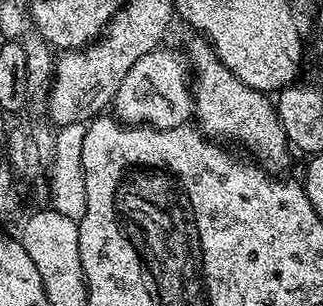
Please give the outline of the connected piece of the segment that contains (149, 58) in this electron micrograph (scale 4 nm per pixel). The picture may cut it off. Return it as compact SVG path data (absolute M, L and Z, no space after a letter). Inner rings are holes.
M158 47L135 59L135 67L127 71L127 79L119 83L119 91L111 106L118 121L126 126L148 125L170 129L186 124L194 116L191 66L184 56L173 49Z

